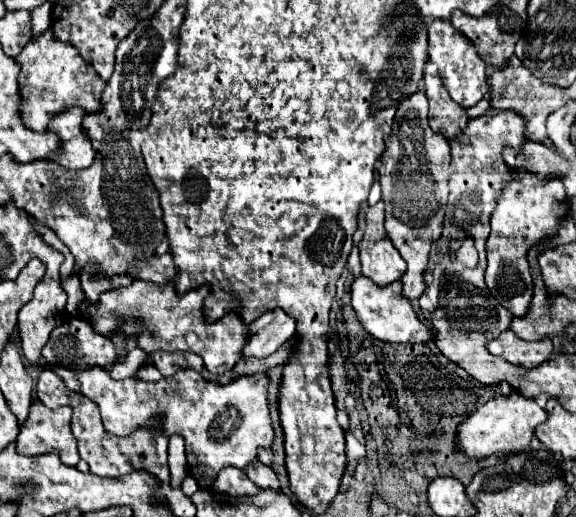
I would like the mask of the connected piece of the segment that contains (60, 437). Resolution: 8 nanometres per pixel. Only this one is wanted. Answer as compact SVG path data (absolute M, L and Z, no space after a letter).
M34 401L26 425L20 429L16 449L22 455L42 455L58 451L64 465L74 467L80 461L74 435L70 431L72 409L46 409L40 401Z

